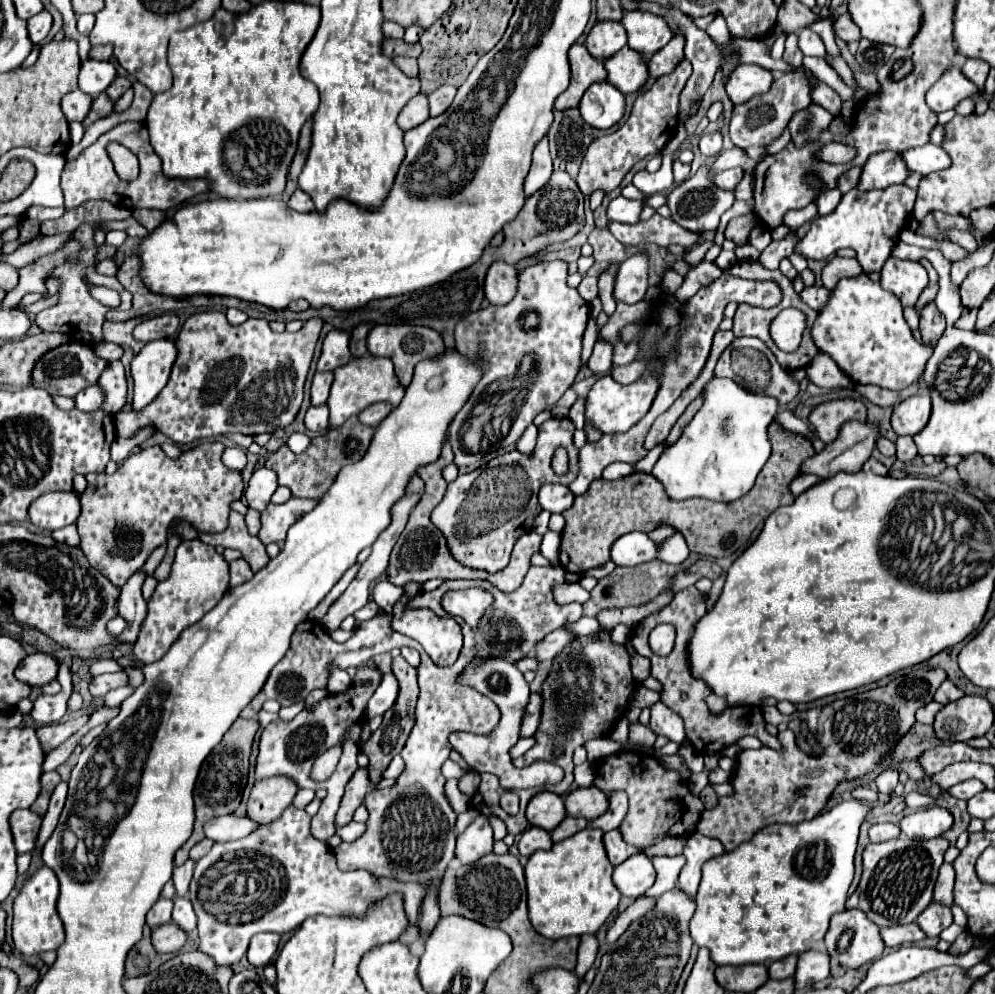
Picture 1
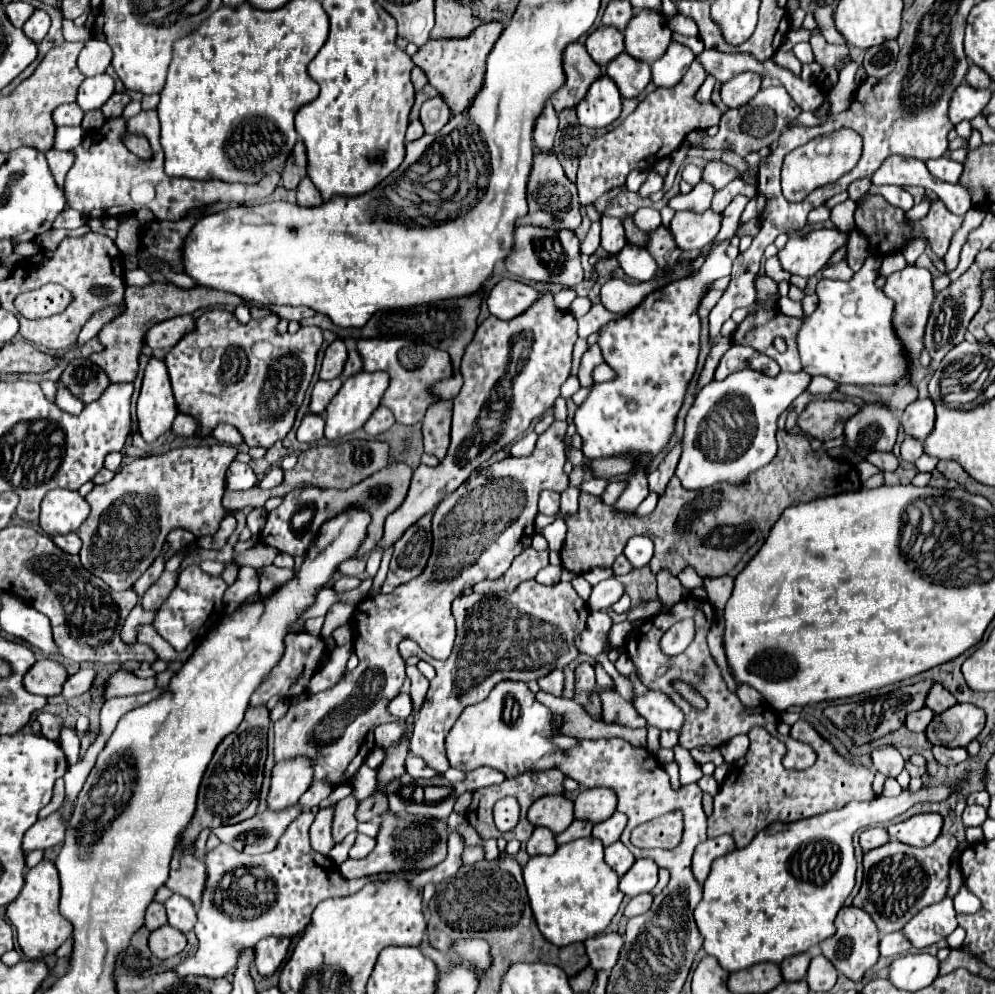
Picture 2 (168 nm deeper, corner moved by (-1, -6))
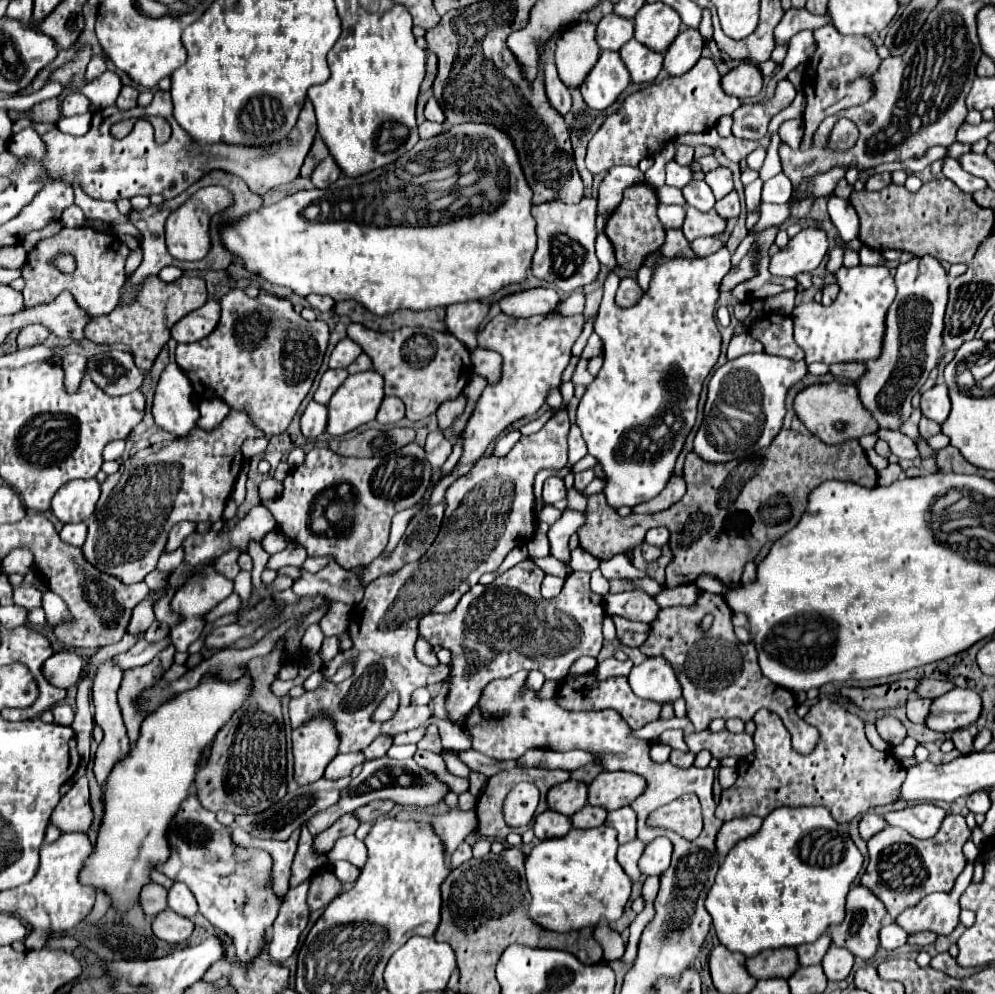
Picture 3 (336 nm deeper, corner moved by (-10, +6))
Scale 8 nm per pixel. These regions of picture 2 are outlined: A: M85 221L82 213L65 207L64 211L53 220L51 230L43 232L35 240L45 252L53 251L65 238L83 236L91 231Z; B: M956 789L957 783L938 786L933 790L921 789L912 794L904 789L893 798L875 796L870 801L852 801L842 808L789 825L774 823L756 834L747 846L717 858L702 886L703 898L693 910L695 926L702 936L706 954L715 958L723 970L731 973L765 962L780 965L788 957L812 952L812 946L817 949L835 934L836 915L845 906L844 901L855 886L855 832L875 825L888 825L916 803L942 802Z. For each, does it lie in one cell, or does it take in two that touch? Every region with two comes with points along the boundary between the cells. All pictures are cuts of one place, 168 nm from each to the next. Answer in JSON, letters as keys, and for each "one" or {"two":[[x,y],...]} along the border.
{"A":{"two":[[85,223],[75,228],[51,229]]},"B":"one"}

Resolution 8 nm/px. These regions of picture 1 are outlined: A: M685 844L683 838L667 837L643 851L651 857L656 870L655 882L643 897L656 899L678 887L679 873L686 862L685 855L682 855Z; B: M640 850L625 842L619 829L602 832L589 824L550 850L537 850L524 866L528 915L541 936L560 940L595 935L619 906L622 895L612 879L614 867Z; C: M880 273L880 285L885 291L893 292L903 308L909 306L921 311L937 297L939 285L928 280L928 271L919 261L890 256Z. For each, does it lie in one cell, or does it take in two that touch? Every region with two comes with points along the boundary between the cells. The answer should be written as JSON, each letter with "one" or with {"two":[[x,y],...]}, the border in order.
{"A":{"two":[[681,855],[666,855],[651,857]]},"B":{"two":[[604,832],[602,835],[603,846],[608,860],[614,866]]},"C":{"two":[[929,280],[919,294],[915,304],[916,308]]}}

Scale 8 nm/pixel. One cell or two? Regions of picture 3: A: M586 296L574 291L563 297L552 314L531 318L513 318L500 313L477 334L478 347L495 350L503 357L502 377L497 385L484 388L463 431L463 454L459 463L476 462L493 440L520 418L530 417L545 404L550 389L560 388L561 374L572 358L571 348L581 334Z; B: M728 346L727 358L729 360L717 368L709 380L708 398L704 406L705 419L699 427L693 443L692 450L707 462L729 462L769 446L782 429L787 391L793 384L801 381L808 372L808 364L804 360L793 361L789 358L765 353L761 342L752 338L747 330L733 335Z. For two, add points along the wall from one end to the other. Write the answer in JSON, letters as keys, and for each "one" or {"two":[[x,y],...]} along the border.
{"A":{"two":[[551,314],[558,316],[581,315]]},"B":{"two":[[763,351],[744,353],[729,360]]}}

